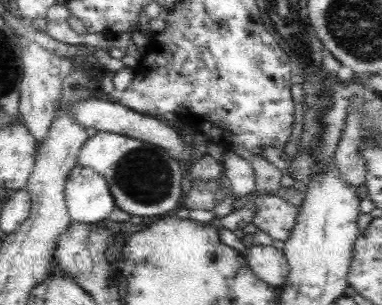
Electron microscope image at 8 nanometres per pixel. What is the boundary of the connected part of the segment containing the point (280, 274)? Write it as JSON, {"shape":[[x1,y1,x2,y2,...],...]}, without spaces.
{"shape":[[252,245,245,255,252,272,272,287,282,286,289,273,289,264,282,251,274,246]]}

